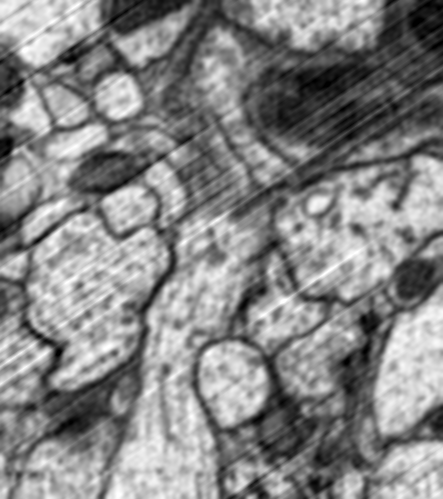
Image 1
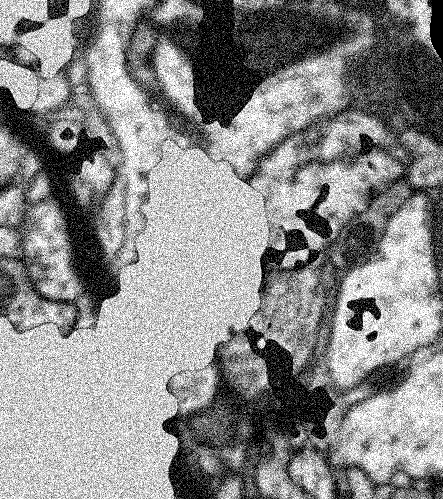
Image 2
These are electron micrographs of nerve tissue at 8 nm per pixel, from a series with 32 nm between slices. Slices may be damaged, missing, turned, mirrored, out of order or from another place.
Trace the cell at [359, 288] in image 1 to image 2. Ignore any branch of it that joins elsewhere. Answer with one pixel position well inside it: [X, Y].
[321, 178]

